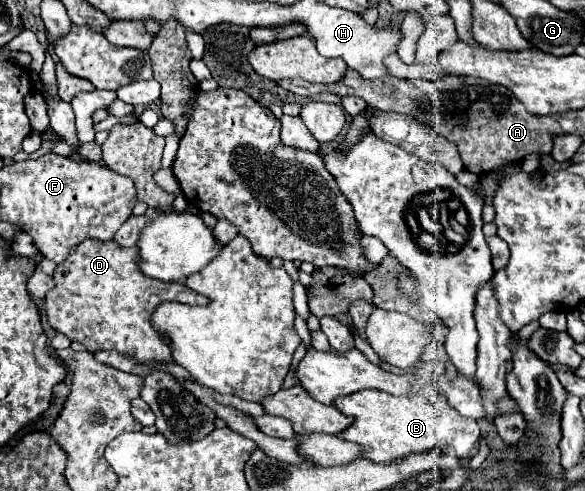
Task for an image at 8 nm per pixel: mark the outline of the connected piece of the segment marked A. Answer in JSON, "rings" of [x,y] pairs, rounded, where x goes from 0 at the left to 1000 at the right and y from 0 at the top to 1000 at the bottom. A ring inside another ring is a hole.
{"rings":[[[595,138],[588,159],[568,171],[530,171],[509,159],[475,163],[472,171],[499,191],[523,200],[537,200],[547,187],[571,187],[581,196],[612,196],[626,204],[629,216],[656,228],[697,232],[738,257],[759,281],[776,289],[790,318],[793,346],[810,354],[831,354],[851,334],[892,326],[899,314],[909,310],[940,314],[944,273],[964,273],[964,265],[950,248],[954,236],[906,232],[868,179],[807,155],[762,155],[752,167],[677,163],[677,159],[622,163],[609,143]]]}

